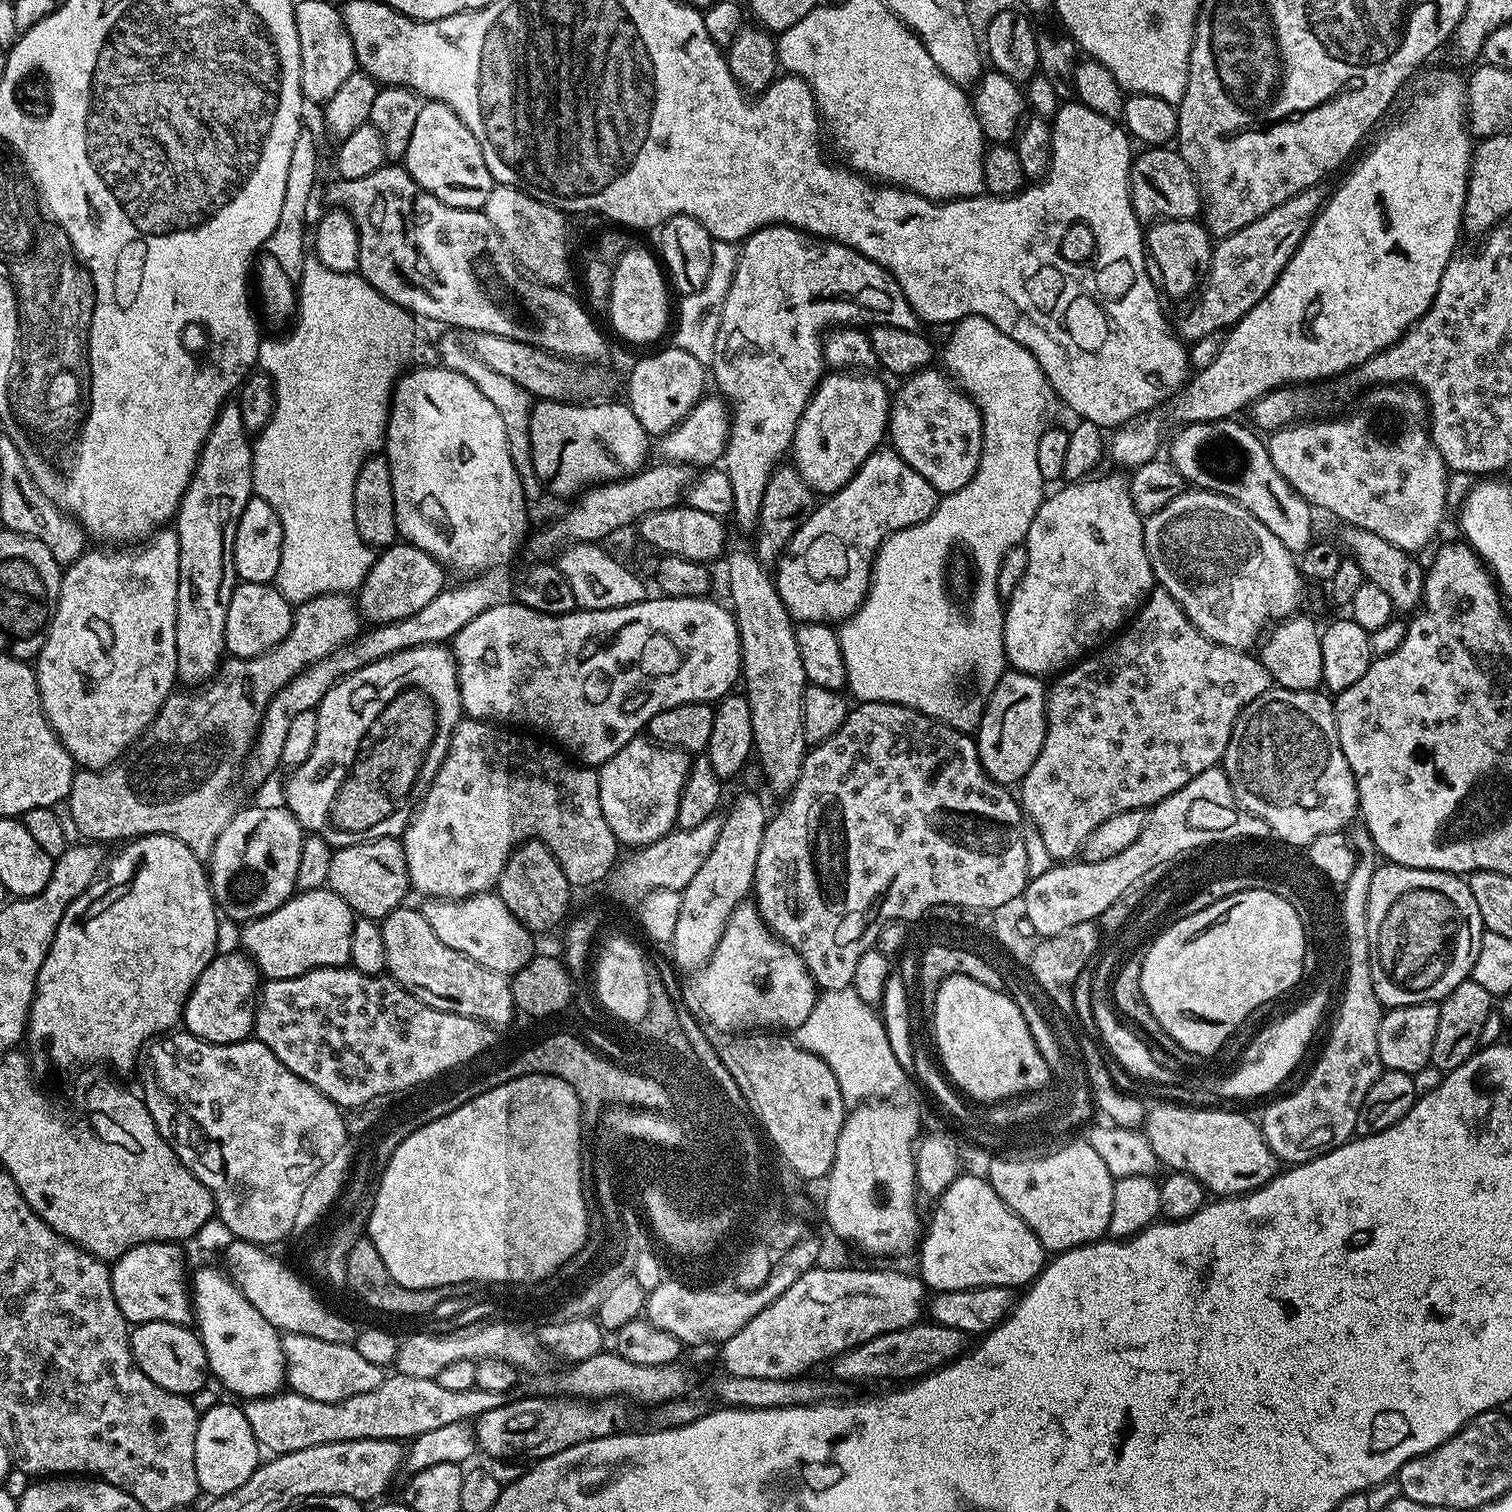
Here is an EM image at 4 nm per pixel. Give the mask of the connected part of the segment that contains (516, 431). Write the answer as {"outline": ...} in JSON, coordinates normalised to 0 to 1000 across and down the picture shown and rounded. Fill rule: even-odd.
{"outline":[[[307,231],[304,239],[301,239],[300,243],[308,250],[311,250],[311,253],[313,253],[313,255],[316,255],[316,258],[319,258],[319,261],[321,261],[321,263],[324,263],[327,271],[329,271],[332,280],[335,281],[335,292],[337,298],[337,303],[344,314],[347,329],[350,332],[354,332],[357,325],[358,326],[358,321],[357,317],[354,315],[354,312],[352,308],[352,298],[351,298],[351,274],[353,263],[348,258],[345,258],[345,255],[343,255],[343,253],[337,253],[337,250],[334,250],[333,247],[329,247],[324,242],[321,242],[320,239],[312,235],[312,232]]]}

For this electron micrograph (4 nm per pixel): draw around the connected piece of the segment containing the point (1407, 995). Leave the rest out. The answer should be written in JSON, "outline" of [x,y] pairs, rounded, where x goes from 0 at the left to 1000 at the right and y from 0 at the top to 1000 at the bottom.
{"outline":[[[919,570],[913,571],[909,578],[909,583],[906,583],[906,594],[905,595],[905,625],[906,626],[906,642],[909,647],[909,657],[913,661],[916,667],[925,665],[935,665],[936,664],[949,664],[956,661],[968,648],[974,645],[974,640],[978,634],[979,624],[982,618],[980,604],[978,602],[978,597],[975,597],[975,591],[972,591],[972,586],[970,581],[966,581],[962,577],[952,577],[951,575],[943,575],[942,574],[930,574],[927,571]]]}

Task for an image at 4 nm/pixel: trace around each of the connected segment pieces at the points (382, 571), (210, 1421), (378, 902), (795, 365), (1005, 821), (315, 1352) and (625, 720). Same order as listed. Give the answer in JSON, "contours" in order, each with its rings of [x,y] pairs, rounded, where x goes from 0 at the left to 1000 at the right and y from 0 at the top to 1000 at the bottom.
{"contours":[[[[269,358],[259,360],[249,367],[245,374],[242,382],[237,390],[237,401],[239,408],[244,410],[244,413],[251,414],[263,411],[266,409],[271,409],[271,406],[276,406],[279,401],[282,401],[285,397],[295,388],[295,376],[290,372],[282,364],[276,364],[276,361]]],[[[143,929],[132,934],[131,948],[128,951],[128,970],[133,987],[138,987],[137,989],[140,991],[152,988],[162,981],[173,968],[173,958],[168,951],[168,946],[165,946],[165,940],[163,940],[161,931]]],[[[253,553],[222,562],[218,567],[216,587],[232,599],[236,606],[249,610],[254,608],[268,597],[267,592],[271,590],[267,558],[263,554]]],[[[511,148],[509,151],[502,151],[499,155],[491,159],[487,170],[487,178],[484,182],[483,192],[479,198],[479,204],[478,205],[478,210],[475,216],[475,224],[472,224],[472,234],[470,241],[470,251],[471,249],[474,251],[474,254],[476,256],[475,257],[476,261],[478,263],[483,271],[481,294],[479,296],[478,311],[483,316],[483,321],[485,324],[483,341],[485,342],[487,341],[487,347],[491,351],[495,352],[495,353],[499,353],[501,340],[504,336],[504,327],[507,325],[507,321],[509,319],[511,312],[518,305],[516,304],[520,302],[520,300],[523,297],[526,282],[533,271],[534,265],[546,248],[546,241],[545,239],[545,226],[544,223],[548,218],[556,216],[579,216],[581,214],[591,216],[592,217],[602,218],[603,220],[606,219],[610,214],[610,212],[604,208],[602,200],[599,200],[599,194],[597,194],[597,189],[594,189],[593,185],[585,177],[581,176],[581,173],[567,168],[567,165],[565,165],[562,163],[555,161],[551,159],[545,159],[543,156],[536,156],[535,153],[531,153],[519,148]]],[[[567,465],[562,470],[560,478],[554,480],[551,487],[539,493],[532,499],[530,512],[528,512],[528,517],[521,524],[519,529],[521,530],[514,540],[511,539],[509,542],[504,552],[504,562],[501,562],[501,570],[497,581],[499,597],[503,603],[503,606],[510,616],[513,616],[519,624],[523,626],[529,632],[530,636],[533,636],[536,644],[543,654],[557,655],[562,653],[565,647],[565,639],[567,639],[567,634],[570,634],[570,631],[573,631],[573,628],[579,625],[581,618],[587,611],[604,610],[608,606],[613,606],[616,601],[623,598],[651,599],[658,596],[661,599],[667,599],[669,595],[674,596],[677,593],[681,583],[677,556],[679,540],[674,528],[667,524],[669,523],[665,519],[657,517],[652,512],[647,501],[646,490],[641,485],[634,484],[628,479],[596,466]]],[[[190,882],[187,886],[189,915],[191,919],[210,927],[226,927],[234,922],[247,919],[255,911],[255,905],[242,901],[232,889],[219,889],[205,882]]],[[[437,394],[436,396],[427,396],[417,401],[401,402],[401,403],[393,403],[392,402],[379,403],[371,407],[351,403],[347,399],[343,398],[334,398],[316,406],[316,409],[313,409],[313,411],[308,411],[308,414],[306,414],[306,417],[303,417],[303,419],[298,424],[299,436],[302,437],[302,448],[304,454],[304,467],[306,473],[313,476],[330,478],[333,480],[347,479],[349,481],[363,484],[366,487],[364,489],[374,498],[380,501],[384,506],[396,507],[401,505],[406,499],[409,499],[409,496],[411,496],[411,493],[414,493],[414,491],[421,489],[428,482],[430,475],[433,475],[433,472],[438,472],[438,470],[443,470],[446,467],[452,466],[467,466],[478,463],[486,456],[484,455],[486,452],[487,454],[491,447],[489,420],[486,407],[479,400],[478,402],[478,400],[473,399],[471,396]]]]}

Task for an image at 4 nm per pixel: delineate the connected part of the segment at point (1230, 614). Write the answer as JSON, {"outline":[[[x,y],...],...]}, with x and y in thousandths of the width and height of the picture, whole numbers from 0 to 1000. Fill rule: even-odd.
{"outline":[[[798,324],[783,325],[781,328],[776,329],[776,332],[771,332],[771,335],[769,335],[769,337],[766,337],[763,341],[760,341],[757,344],[757,358],[758,358],[758,364],[761,369],[761,374],[762,375],[764,386],[767,388],[771,389],[780,398],[782,403],[787,409],[787,411],[790,411],[792,417],[795,419],[798,419],[798,422],[800,422],[804,426],[821,430],[830,429],[837,416],[843,413],[845,411],[853,409],[859,403],[857,401],[860,399],[860,384],[861,384],[861,379],[858,375],[858,368],[829,340],[827,340],[825,337],[811,328],[807,328],[806,326]]]}

